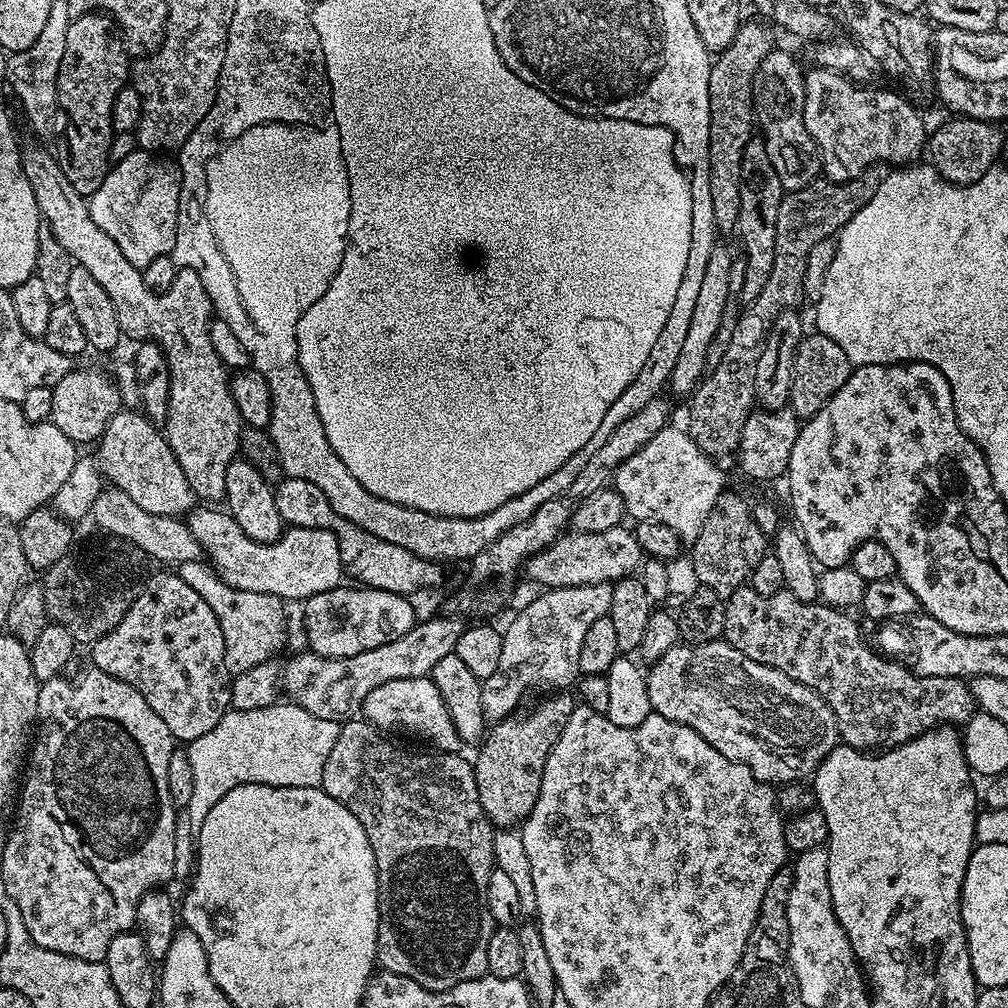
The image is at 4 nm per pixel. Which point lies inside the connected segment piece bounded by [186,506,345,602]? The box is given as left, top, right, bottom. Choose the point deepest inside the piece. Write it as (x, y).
(301, 563)

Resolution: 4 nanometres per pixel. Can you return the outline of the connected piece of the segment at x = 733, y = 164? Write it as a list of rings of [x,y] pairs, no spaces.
[[[759,19],[741,23],[734,42],[712,60],[708,79],[710,94],[710,138],[708,139],[708,169],[710,198],[714,202],[714,222],[717,233],[735,233],[738,210],[742,206],[742,154],[746,142],[754,138],[754,86],[756,75],[766,58],[774,51],[773,29]]]

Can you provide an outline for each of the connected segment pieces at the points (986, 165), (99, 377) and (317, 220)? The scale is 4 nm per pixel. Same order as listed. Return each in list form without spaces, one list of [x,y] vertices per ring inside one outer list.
[[[957,115],[955,118],[948,118],[941,128],[931,129],[926,140],[926,156],[932,167],[938,170],[938,174],[946,182],[951,184],[973,184],[987,174],[991,168],[1001,159],[1000,151],[1006,142],[1005,137],[1000,137],[995,123],[986,120],[975,120],[969,116]]]
[[[73,367],[62,382],[58,382],[52,389],[53,406],[50,417],[51,423],[66,434],[73,444],[83,446],[91,442],[99,441],[100,435],[108,428],[110,418],[122,410],[122,401],[120,391],[116,385],[115,379],[104,372],[99,372],[96,368]]]
[[[275,122],[259,124],[246,130],[238,138],[229,140],[208,163],[206,214],[210,218],[210,230],[214,230],[214,238],[218,242],[218,250],[222,250],[222,258],[226,258],[226,262],[230,262],[230,270],[234,270],[234,282],[238,282],[238,296],[242,298],[242,306],[246,306],[246,314],[250,314],[254,326],[258,326],[262,334],[268,334],[276,344],[292,344],[302,314],[306,314],[306,310],[310,310],[310,306],[318,302],[320,292],[324,292],[324,284],[332,280],[332,272],[336,272],[336,267],[342,266],[342,258],[348,245],[351,209],[350,178],[346,174],[346,162],[342,158],[342,142],[332,126],[297,126]]]

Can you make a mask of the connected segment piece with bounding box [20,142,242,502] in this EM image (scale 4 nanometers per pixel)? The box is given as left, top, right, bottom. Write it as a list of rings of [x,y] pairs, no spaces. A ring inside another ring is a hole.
[[[32,142],[20,153],[20,165],[26,174],[26,182],[30,182],[30,190],[34,190],[34,202],[38,202],[38,210],[43,223],[50,226],[54,238],[66,246],[73,261],[79,267],[90,270],[90,275],[97,280],[98,286],[106,290],[110,303],[114,305],[114,314],[118,314],[118,326],[125,337],[132,342],[151,342],[158,345],[166,354],[170,378],[170,406],[168,416],[164,419],[162,431],[168,439],[170,450],[174,450],[174,458],[178,458],[178,466],[182,466],[182,474],[186,474],[186,482],[194,490],[194,494],[204,502],[220,502],[224,500],[226,490],[226,470],[232,460],[237,459],[240,451],[240,429],[242,421],[238,414],[238,406],[234,406],[234,398],[230,394],[230,369],[214,354],[214,345],[210,342],[210,326],[214,319],[212,299],[206,294],[206,286],[189,268],[179,269],[174,286],[166,294],[159,296],[146,290],[146,282],[142,282],[142,271],[126,262],[126,254],[118,250],[118,242],[106,234],[92,220],[88,209],[88,200],[70,186],[70,178],[66,178],[64,165],[47,152],[47,147]]]

